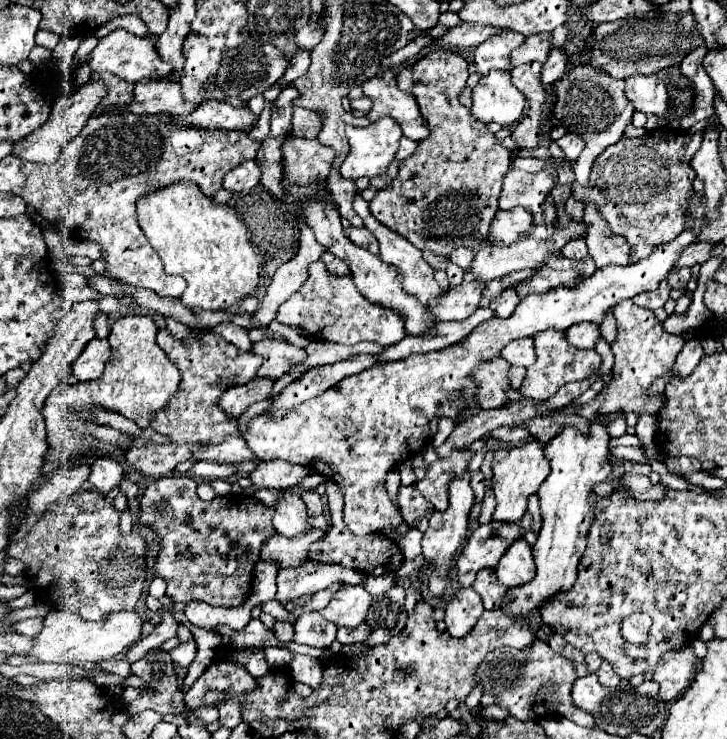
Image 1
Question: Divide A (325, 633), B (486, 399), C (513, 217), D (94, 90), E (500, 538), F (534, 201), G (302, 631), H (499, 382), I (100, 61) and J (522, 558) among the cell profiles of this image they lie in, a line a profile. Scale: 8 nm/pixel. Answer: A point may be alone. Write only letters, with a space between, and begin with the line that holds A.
A G
B H
C
D
E
F
I
J

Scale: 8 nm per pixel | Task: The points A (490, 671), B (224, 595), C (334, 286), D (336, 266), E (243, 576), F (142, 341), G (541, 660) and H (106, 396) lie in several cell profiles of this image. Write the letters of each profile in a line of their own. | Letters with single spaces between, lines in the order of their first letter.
A G
B E
C
D
F H

